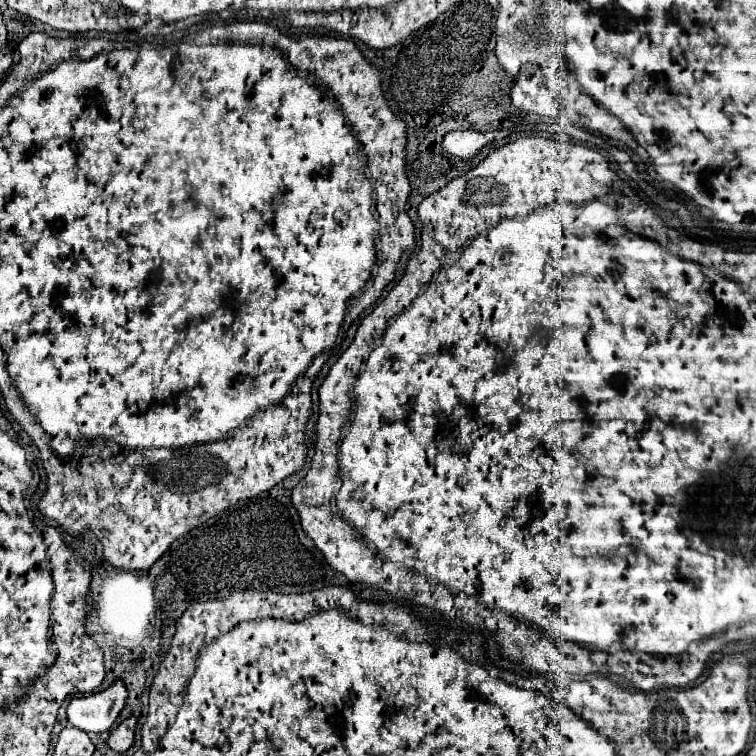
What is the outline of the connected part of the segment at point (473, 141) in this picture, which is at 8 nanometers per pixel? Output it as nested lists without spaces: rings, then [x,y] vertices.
[[[447,132],[441,140],[441,148],[457,158],[473,158],[479,150],[493,142],[493,136],[481,132]]]

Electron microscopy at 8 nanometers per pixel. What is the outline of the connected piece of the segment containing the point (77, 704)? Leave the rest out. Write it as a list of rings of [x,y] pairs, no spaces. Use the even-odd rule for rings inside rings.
[[[115,680],[101,692],[75,697],[67,708],[67,720],[83,732],[107,732],[127,700],[123,680]]]

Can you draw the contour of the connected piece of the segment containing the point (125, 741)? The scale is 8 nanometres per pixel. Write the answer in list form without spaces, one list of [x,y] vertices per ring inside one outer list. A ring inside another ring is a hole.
[[[131,716],[131,718],[123,720],[123,722],[111,732],[111,736],[109,736],[109,740],[107,740],[109,748],[115,750],[115,752],[125,752],[125,750],[129,750],[131,744],[133,744],[133,738],[135,738],[135,728],[137,728],[137,718]]]

